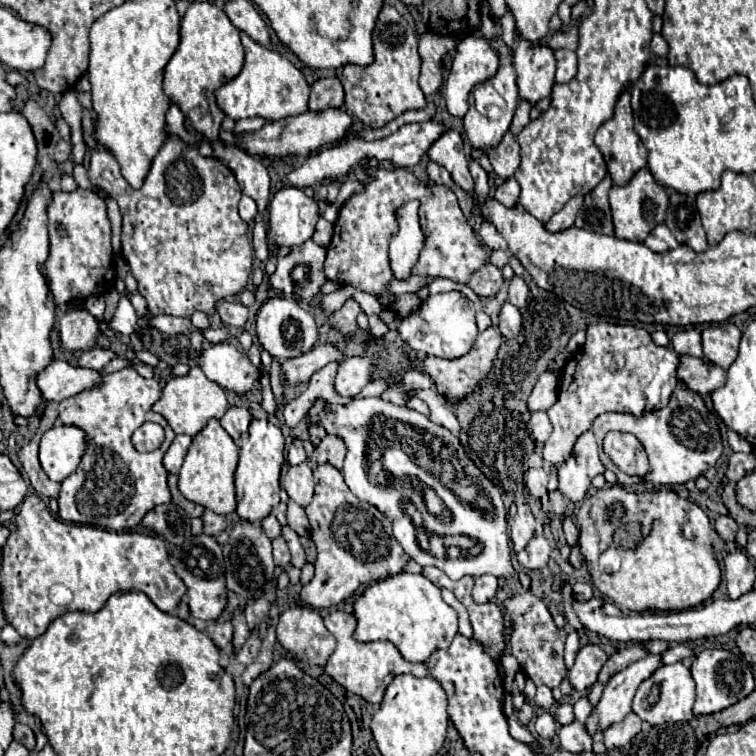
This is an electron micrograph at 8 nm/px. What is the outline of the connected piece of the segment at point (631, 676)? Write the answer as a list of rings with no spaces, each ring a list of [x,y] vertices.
[[[647,655],[615,673],[605,685],[599,705],[587,719],[587,731],[595,733],[597,729],[607,729],[611,723],[617,723],[625,715],[629,715],[637,687],[645,679],[649,679],[661,665],[661,655]]]

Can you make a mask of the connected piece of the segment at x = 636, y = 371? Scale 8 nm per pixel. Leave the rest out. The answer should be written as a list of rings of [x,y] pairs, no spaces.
[[[611,323],[591,324],[587,327],[587,341],[585,345],[571,355],[567,365],[561,371],[561,387],[557,401],[547,409],[547,415],[553,425],[553,433],[543,449],[543,459],[549,465],[559,467],[565,459],[571,457],[575,451],[575,439],[591,429],[591,423],[601,413],[631,413],[635,417],[647,415],[647,411],[655,411],[659,407],[667,407],[673,389],[677,387],[677,367],[679,367],[679,353],[671,347],[657,347],[651,335],[635,325],[611,325]]]

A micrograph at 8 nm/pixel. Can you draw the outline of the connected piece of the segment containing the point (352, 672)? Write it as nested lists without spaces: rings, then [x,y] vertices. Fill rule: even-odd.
[[[331,609],[325,617],[325,627],[335,635],[337,639],[337,647],[333,651],[333,655],[329,657],[327,665],[325,665],[325,673],[329,677],[333,677],[341,687],[345,687],[347,691],[363,697],[369,703],[379,705],[387,685],[391,683],[391,679],[395,675],[401,673],[411,673],[415,677],[429,677],[429,671],[423,663],[409,663],[401,657],[401,653],[397,651],[397,647],[389,641],[377,641],[377,643],[359,643],[353,633],[355,633],[355,615],[341,611],[341,609]]]

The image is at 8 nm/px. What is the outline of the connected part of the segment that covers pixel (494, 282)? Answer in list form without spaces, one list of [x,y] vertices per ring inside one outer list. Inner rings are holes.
[[[485,263],[479,271],[475,271],[475,275],[471,275],[469,279],[469,287],[479,295],[479,297],[493,297],[499,287],[503,283],[503,275],[501,271],[491,265],[491,263]]]

